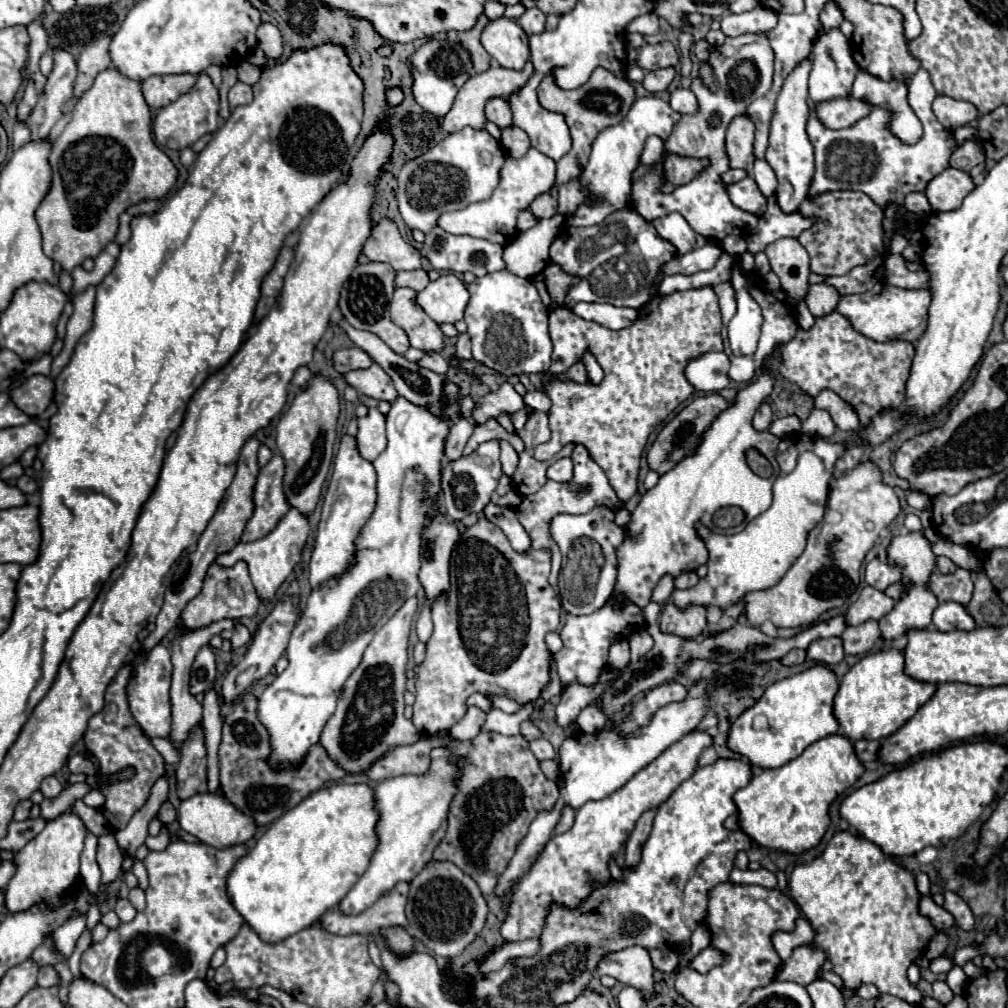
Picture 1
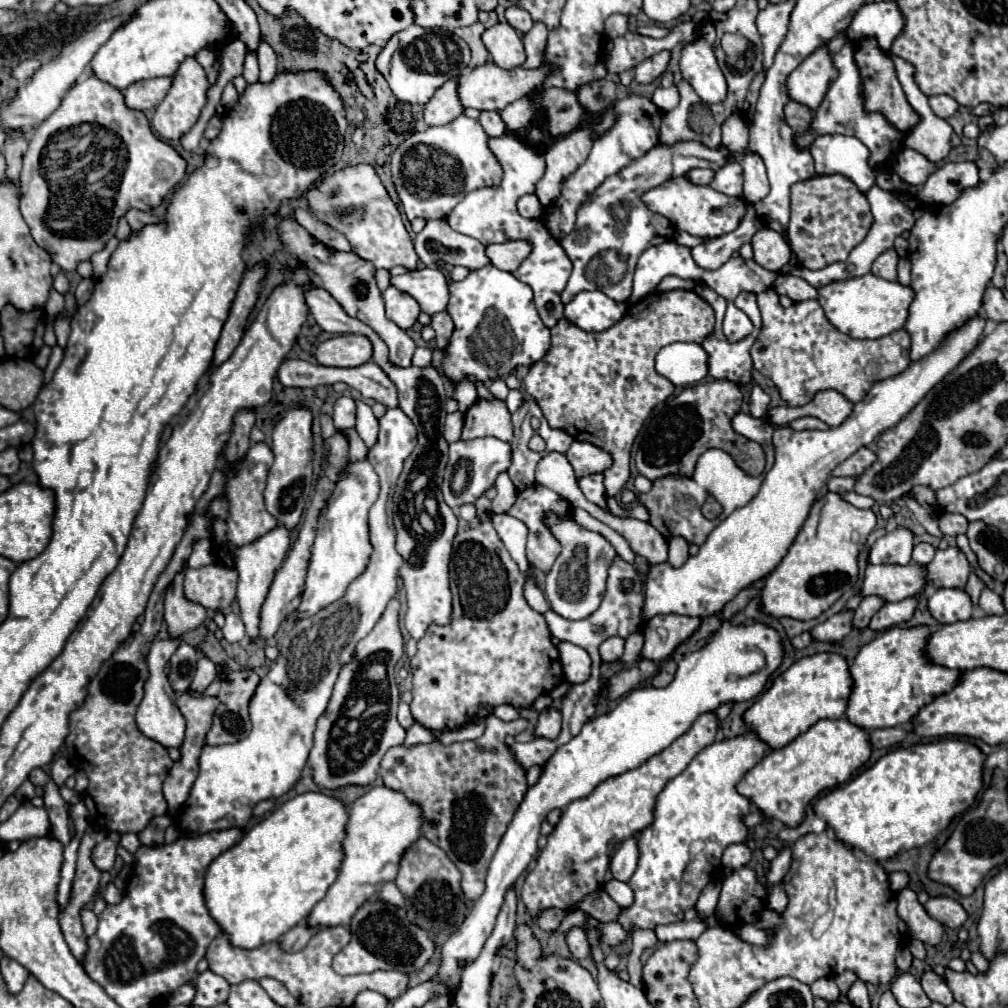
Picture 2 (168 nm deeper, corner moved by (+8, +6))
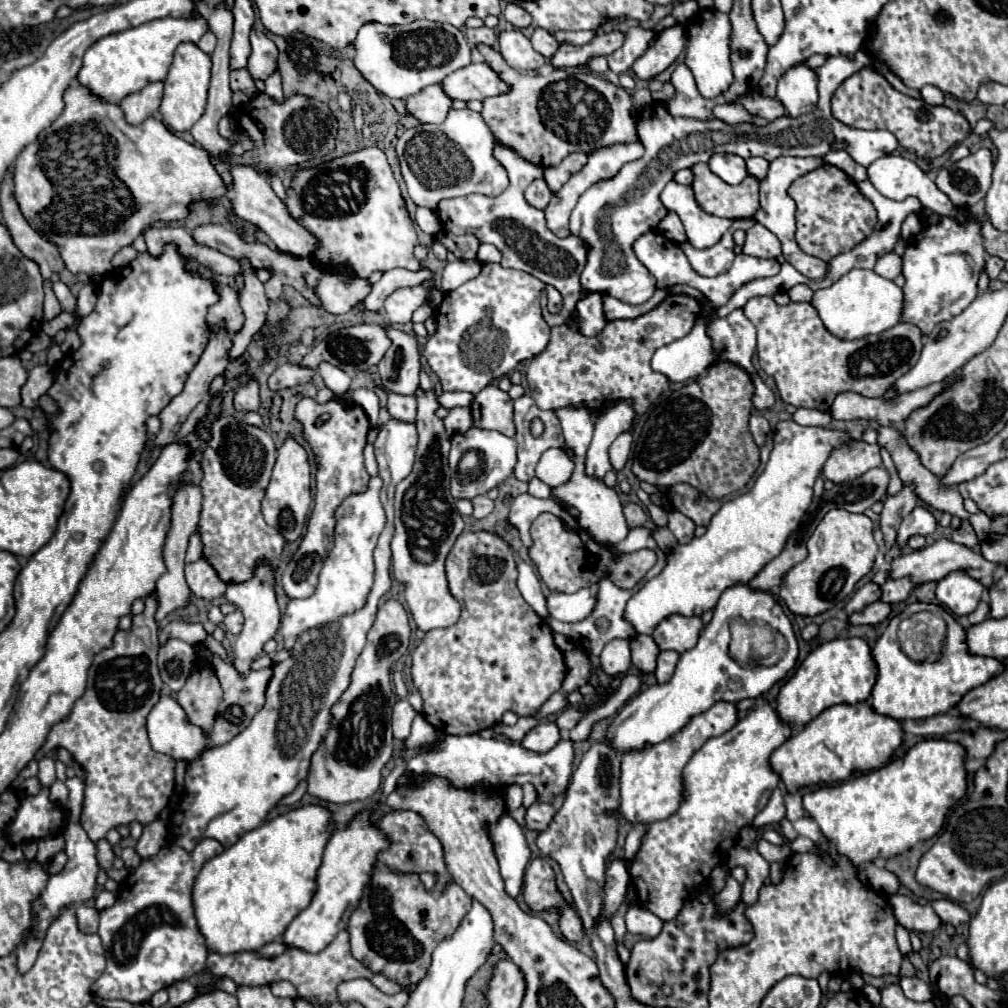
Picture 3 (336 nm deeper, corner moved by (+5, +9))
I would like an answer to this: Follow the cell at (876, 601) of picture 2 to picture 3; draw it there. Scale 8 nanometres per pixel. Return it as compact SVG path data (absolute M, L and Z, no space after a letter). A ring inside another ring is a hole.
M887 580L881 586L881 602L889 602L889 604L903 602L913 588L915 586L911 584L911 580Z

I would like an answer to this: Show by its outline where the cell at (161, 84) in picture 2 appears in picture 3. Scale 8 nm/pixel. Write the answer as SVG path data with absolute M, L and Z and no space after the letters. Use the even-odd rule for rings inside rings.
M151 82L143 90L129 94L121 100L121 108L129 124L141 124L145 118L153 116L159 110L163 98L163 82Z

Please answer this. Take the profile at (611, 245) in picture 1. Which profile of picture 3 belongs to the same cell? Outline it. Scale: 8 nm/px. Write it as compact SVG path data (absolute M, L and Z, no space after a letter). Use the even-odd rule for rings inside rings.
M859 50L855 56L831 56L821 68L819 76L819 106L803 116L791 118L781 116L767 126L753 124L725 124L721 120L687 120L673 118L665 106L655 104L641 112L637 120L639 140L645 146L643 158L625 164L613 178L593 184L581 194L573 214L571 214L571 234L579 236L587 248L587 262L581 272L583 292L601 292L615 296L627 304L643 304L655 292L655 278L637 260L633 244L645 232L659 228L659 222L667 216L667 208L659 200L659 192L667 182L673 180L675 172L681 168L691 168L699 162L709 162L713 154L737 154L741 158L761 156L765 160L775 160L775 156L825 156L833 140L843 140L851 158L869 166L877 158L893 154L899 148L897 138L887 130L859 130L843 124L831 112L831 96L835 90L863 66L871 66L871 58Z

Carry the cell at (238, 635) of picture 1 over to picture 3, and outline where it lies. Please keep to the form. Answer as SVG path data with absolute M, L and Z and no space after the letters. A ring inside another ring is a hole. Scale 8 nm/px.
M239 610L227 614L225 620L223 620L223 628L231 634L239 634L243 630L243 614Z

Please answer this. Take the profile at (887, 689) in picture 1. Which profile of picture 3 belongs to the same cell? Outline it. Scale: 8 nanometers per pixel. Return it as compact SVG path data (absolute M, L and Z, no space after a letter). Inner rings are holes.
M911 604L899 616L891 618L885 632L877 638L875 646L871 648L873 662L877 666L877 680L871 690L871 708L877 714L889 716L893 720L909 720L909 718L929 718L935 714L949 712L971 688L985 684L989 678L1003 670L1003 664L995 658L971 656L967 654L965 646L965 628L941 606L935 604ZM915 612L933 612L939 614L947 624L947 636L943 642L943 652L937 660L923 660L913 662L899 646L897 640L897 626L903 618L913 616Z

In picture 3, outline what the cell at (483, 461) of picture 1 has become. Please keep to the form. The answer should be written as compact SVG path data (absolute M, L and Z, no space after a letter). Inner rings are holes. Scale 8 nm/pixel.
M469 428L465 434L453 434L449 466L451 466L451 494L453 498L475 498L487 494L493 486L511 476L517 462L515 440L493 430Z

